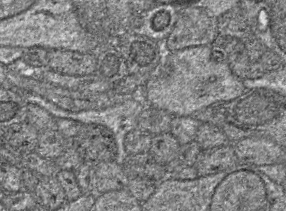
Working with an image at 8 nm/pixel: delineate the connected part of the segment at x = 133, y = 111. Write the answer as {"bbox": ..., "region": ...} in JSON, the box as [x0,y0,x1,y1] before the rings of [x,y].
{"bbox":[23,86,146,166],"region":[[[113,86],[111,89],[111,92],[102,92],[102,93],[109,93],[110,97],[113,97],[112,106],[105,109],[101,109],[101,110],[86,110],[86,111],[80,111],[80,112],[66,111],[35,93],[23,93],[23,94],[24,94],[25,101],[27,104],[34,104],[43,108],[49,114],[51,114],[56,120],[57,119],[71,119],[71,120],[81,123],[82,125],[96,124],[96,125],[105,126],[108,129],[110,129],[114,134],[115,142],[116,142],[115,162],[123,166],[124,161],[128,155],[125,148],[126,135],[132,130],[138,128],[138,118],[141,112],[143,111],[143,109],[145,108],[146,104],[144,103],[140,95],[120,95],[120,94],[113,93]]]}

